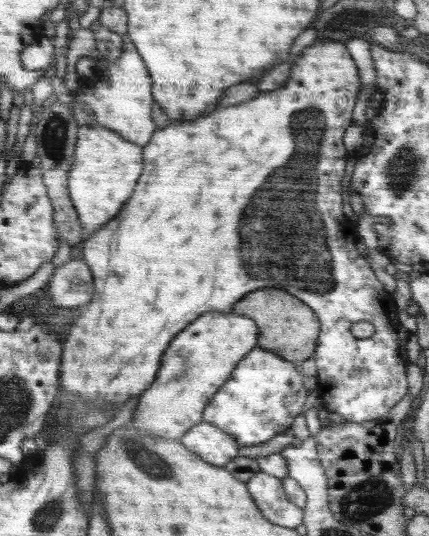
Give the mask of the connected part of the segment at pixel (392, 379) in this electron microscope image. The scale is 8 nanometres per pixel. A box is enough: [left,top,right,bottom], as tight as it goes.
[59,40,409,423]

